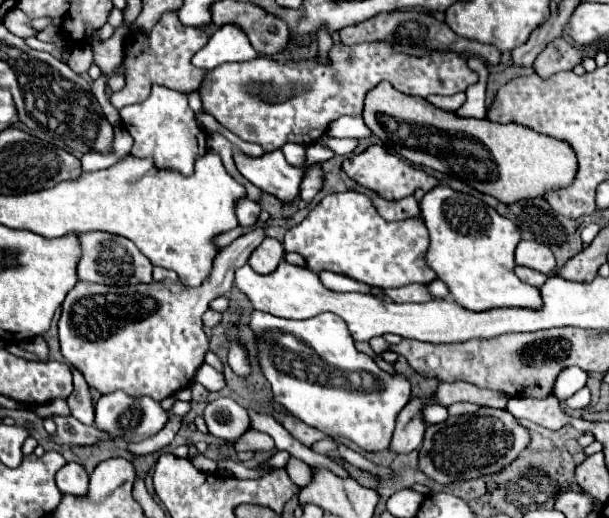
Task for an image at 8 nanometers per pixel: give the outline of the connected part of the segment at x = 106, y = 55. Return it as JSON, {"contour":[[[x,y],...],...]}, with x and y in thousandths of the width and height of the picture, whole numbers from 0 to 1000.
{"contour":[[[195,52],[182,75],[163,79],[149,91],[153,122],[166,133],[166,141],[172,141],[182,176],[195,176],[205,164],[205,149],[195,141],[195,125],[202,118],[202,75],[209,64],[209,52]]]}

